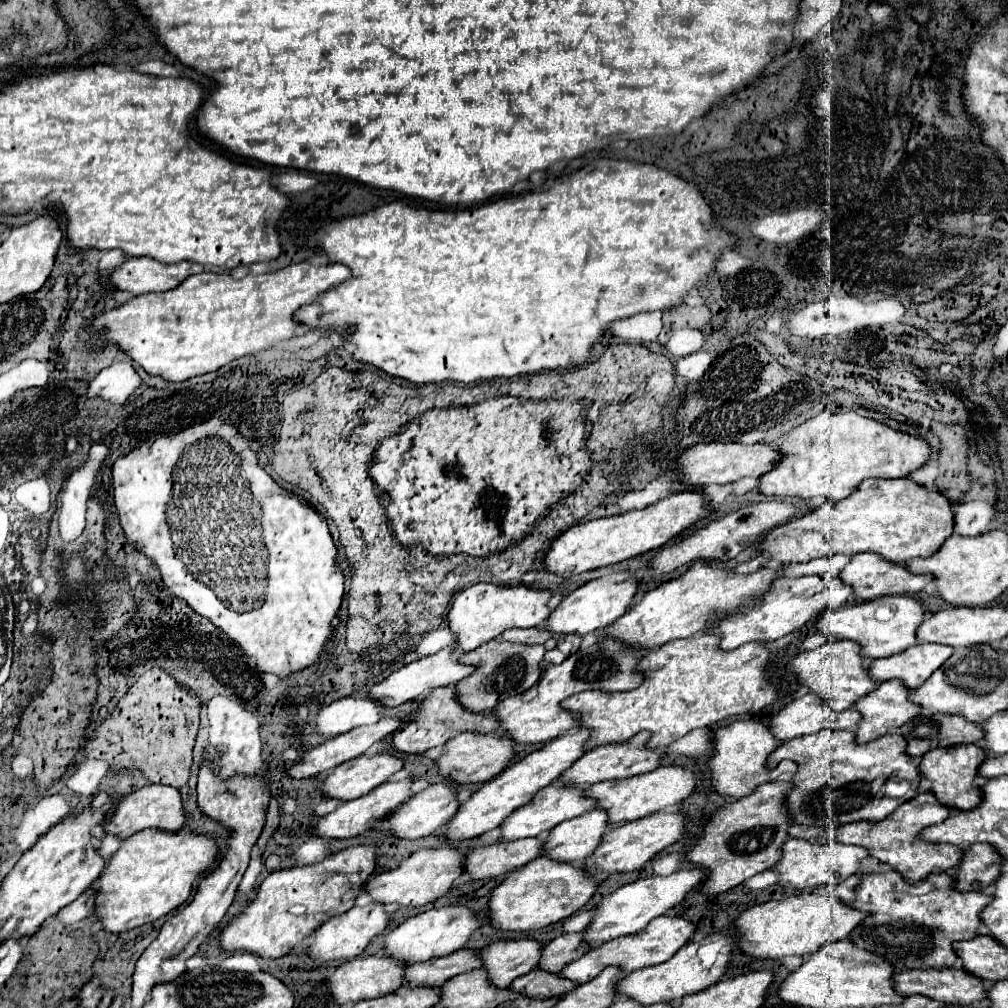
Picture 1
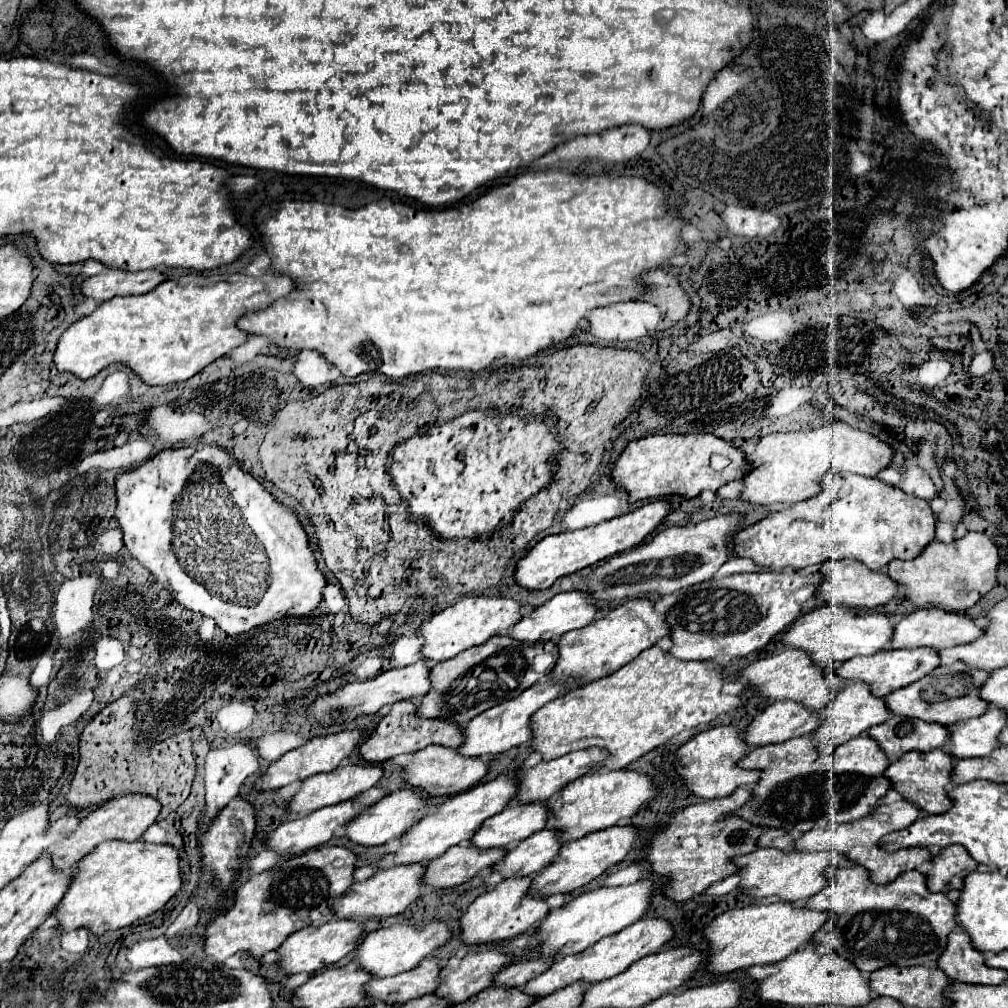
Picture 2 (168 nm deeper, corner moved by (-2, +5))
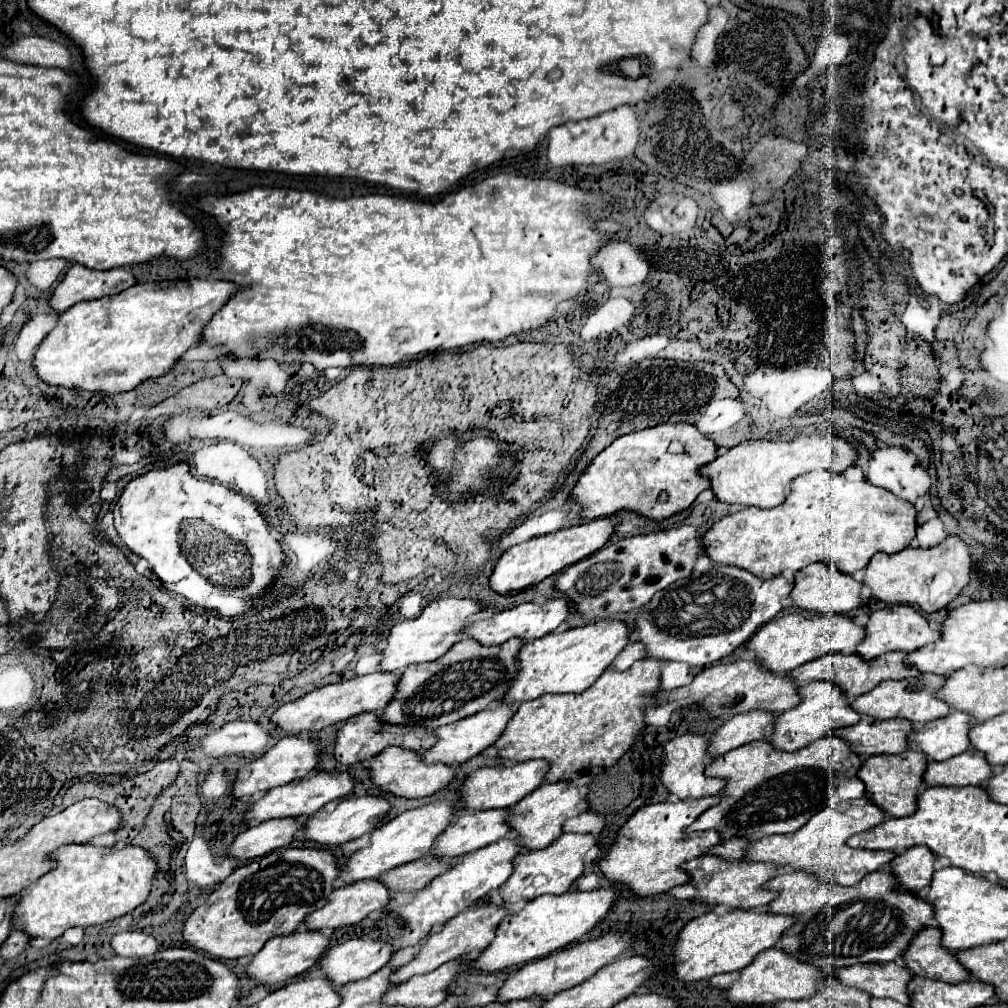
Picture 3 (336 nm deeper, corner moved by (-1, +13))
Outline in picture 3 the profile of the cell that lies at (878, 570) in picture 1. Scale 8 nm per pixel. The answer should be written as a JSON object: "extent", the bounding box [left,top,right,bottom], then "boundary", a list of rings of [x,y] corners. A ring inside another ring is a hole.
{"extent":[790,562,862,614],"boundary":[[[814,562],[802,572],[796,572],[794,576],[794,590],[790,594],[794,606],[808,610],[808,612],[820,612],[820,614],[840,614],[840,612],[850,612],[862,602],[862,582],[852,578],[850,574],[834,570],[826,562]]]}

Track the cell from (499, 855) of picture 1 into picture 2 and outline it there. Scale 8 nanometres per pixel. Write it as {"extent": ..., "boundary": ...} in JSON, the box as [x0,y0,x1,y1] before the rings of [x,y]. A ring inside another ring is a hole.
{"extent":[421,844,503,890],"boundary":[[[463,844],[453,846],[443,856],[427,862],[421,884],[433,886],[435,890],[455,888],[491,868],[499,858],[503,858],[503,854],[503,848],[479,850]]]}

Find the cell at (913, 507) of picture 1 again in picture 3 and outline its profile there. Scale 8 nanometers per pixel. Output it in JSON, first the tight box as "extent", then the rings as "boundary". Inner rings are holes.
{"extent":[704,470,918,578],"boundary":[[[814,470],[814,472],[794,478],[792,490],[784,504],[776,508],[768,508],[768,510],[752,506],[716,522],[704,534],[704,546],[706,546],[706,554],[714,562],[738,566],[764,578],[782,574],[784,570],[798,572],[806,568],[808,564],[820,562],[820,560],[832,564],[836,570],[854,574],[856,570],[866,568],[870,558],[876,552],[896,554],[904,550],[910,544],[910,540],[916,538],[916,526],[918,526],[916,508],[912,502],[900,500],[890,490],[878,488],[866,480],[848,482],[844,474],[834,474],[828,470]]]}

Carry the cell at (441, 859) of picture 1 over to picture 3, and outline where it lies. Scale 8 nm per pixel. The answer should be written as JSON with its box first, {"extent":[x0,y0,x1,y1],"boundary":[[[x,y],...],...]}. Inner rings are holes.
{"extent":[306,880,392,930],"boundary":[[[360,880],[336,888],[324,908],[306,918],[306,928],[326,930],[358,924],[372,910],[384,908],[392,898],[392,890],[382,886],[380,880]]]}

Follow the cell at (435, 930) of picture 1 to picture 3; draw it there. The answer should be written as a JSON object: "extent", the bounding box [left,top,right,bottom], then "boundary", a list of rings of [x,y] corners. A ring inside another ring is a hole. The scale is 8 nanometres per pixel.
{"extent":[320,936,394,986],"boundary":[[[354,936],[338,946],[332,946],[320,960],[324,974],[336,984],[344,986],[352,980],[364,980],[386,966],[394,956],[394,946],[372,936]]]}

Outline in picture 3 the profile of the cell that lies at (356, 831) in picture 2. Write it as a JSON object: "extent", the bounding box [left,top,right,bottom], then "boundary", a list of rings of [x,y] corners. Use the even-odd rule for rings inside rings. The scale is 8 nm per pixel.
{"extent":[304,796,390,846],"boundary":[[[360,796],[360,798],[348,798],[336,806],[334,812],[324,812],[320,810],[318,814],[310,816],[306,826],[304,826],[304,838],[306,840],[316,840],[324,846],[338,846],[350,840],[356,840],[364,834],[372,834],[382,822],[388,820],[390,814],[390,802],[384,796]]]}

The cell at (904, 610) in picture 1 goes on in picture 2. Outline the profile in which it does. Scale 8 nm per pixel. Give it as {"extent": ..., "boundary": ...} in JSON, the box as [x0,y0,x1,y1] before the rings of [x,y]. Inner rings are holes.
{"extent":[781,606,893,666],"boundary":[[[821,606],[809,614],[799,616],[787,632],[781,636],[781,644],[789,648],[805,650],[811,662],[821,666],[831,666],[833,662],[845,662],[853,656],[871,656],[887,646],[893,634],[893,624],[885,614],[871,610],[847,610],[839,606]]]}

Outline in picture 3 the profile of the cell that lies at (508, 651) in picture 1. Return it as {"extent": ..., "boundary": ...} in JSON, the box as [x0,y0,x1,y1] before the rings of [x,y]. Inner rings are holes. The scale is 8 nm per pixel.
{"extent":[382,638,522,728],"boundary":[[[462,638],[442,658],[408,666],[400,678],[398,694],[382,712],[382,720],[440,728],[494,706],[494,700],[502,700],[510,682],[518,676],[518,650],[522,644],[522,638],[510,638],[500,646],[482,646],[474,638]]]}

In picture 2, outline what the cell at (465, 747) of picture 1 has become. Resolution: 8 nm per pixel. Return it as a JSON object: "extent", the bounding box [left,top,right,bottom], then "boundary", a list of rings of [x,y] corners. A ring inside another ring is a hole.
{"extent":[403,744,489,796],"boundary":[[[431,744],[425,750],[415,752],[413,760],[405,766],[403,780],[409,786],[427,792],[429,796],[453,796],[453,794],[459,794],[459,792],[473,788],[487,774],[487,770],[489,770],[489,764],[479,758],[465,758],[453,748]]]}

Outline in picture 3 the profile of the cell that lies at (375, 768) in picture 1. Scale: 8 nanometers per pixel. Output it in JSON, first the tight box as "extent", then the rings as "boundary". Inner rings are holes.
{"extent":[248,772,354,824],"boundary":[[[316,772],[308,778],[288,782],[284,786],[272,788],[264,798],[254,802],[248,810],[248,824],[260,824],[270,818],[286,818],[286,816],[312,816],[316,814],[324,804],[338,800],[346,794],[350,794],[354,788],[354,778],[348,772]]]}

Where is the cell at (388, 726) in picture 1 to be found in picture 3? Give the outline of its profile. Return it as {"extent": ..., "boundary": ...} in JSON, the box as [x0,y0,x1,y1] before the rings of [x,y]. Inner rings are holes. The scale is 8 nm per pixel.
{"extent":[232,736,322,798],"boundary":[[[286,736],[286,738],[282,738],[264,756],[254,760],[248,778],[240,778],[240,780],[234,782],[232,796],[234,798],[244,798],[244,796],[252,796],[256,792],[266,792],[266,790],[272,790],[276,786],[288,784],[292,780],[304,778],[310,770],[316,768],[320,750],[322,750],[322,742],[316,742],[314,738],[302,738],[302,736]]]}

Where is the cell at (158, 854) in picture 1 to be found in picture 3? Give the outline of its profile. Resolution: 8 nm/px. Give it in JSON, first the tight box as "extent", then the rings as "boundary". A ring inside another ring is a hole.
{"extent":[16,844,158,938],"boundary":[[[70,844],[54,852],[58,866],[44,874],[36,884],[22,892],[16,908],[16,928],[34,938],[58,938],[72,926],[96,926],[116,920],[150,896],[150,888],[158,874],[156,858],[142,846],[90,846]]]}

